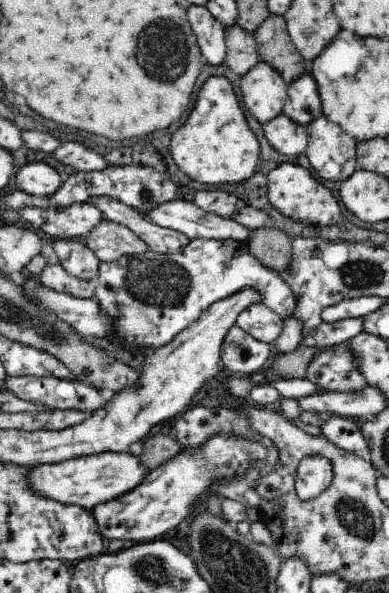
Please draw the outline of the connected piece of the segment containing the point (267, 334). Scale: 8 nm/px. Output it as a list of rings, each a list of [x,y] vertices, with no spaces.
[[[252,304],[236,320],[236,325],[263,342],[273,342],[281,334],[281,316],[275,314],[267,304]]]

